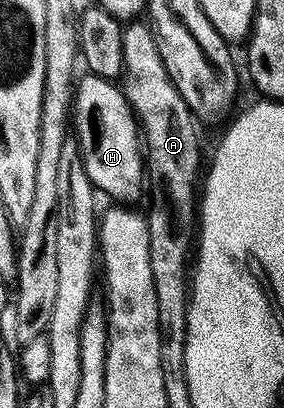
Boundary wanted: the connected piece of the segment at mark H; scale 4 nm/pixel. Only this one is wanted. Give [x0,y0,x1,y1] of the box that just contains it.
[72,74,144,205]

